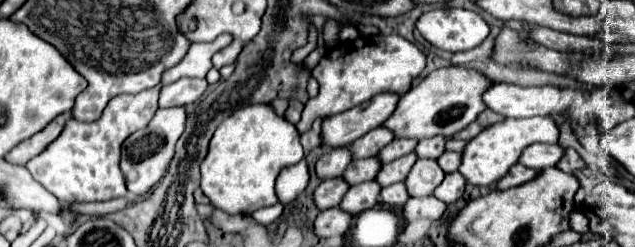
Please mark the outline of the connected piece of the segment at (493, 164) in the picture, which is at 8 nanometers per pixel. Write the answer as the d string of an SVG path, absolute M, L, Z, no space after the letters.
M531 117L531 119L517 119L517 121L499 121L495 125L485 127L477 137L467 141L463 149L463 159L459 173L473 185L487 185L493 187L497 179L501 179L511 165L517 163L521 151L531 143L557 143L559 129L551 117Z

